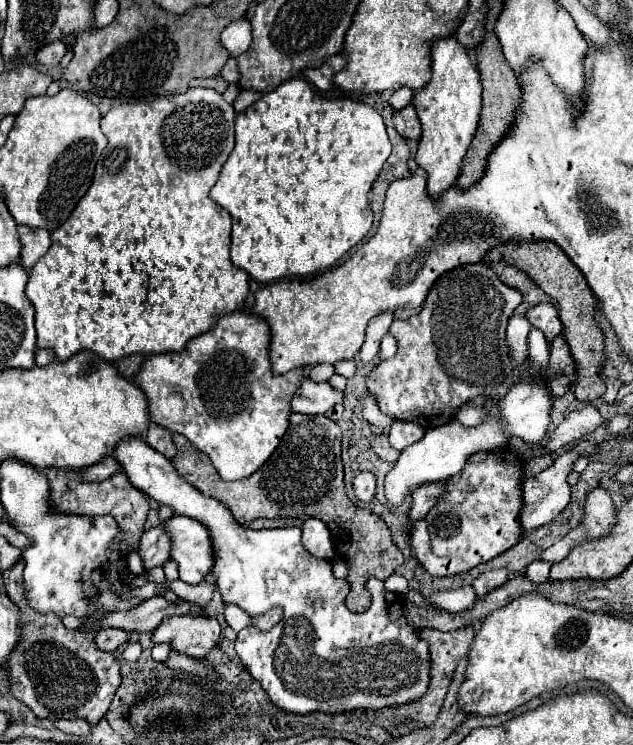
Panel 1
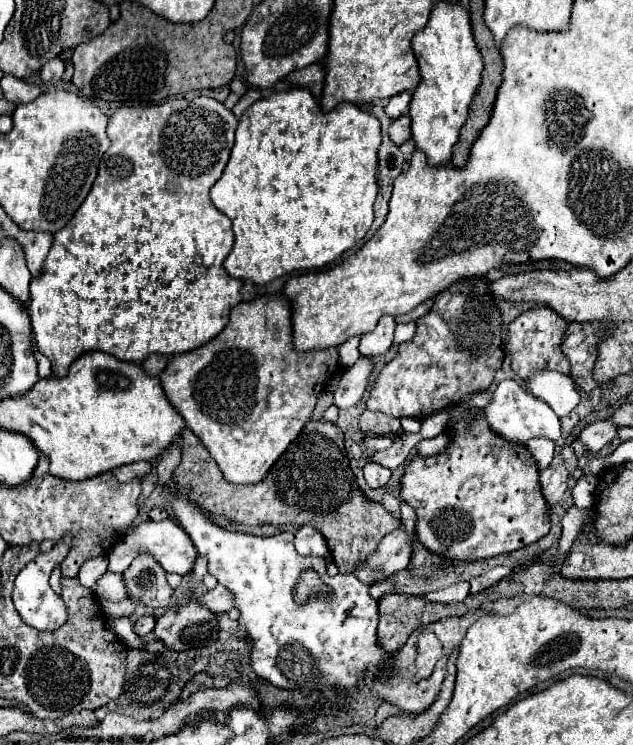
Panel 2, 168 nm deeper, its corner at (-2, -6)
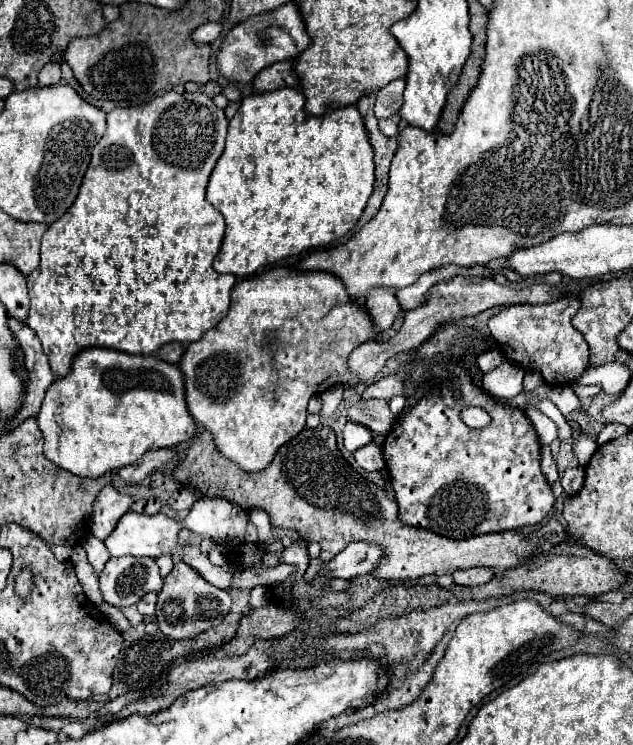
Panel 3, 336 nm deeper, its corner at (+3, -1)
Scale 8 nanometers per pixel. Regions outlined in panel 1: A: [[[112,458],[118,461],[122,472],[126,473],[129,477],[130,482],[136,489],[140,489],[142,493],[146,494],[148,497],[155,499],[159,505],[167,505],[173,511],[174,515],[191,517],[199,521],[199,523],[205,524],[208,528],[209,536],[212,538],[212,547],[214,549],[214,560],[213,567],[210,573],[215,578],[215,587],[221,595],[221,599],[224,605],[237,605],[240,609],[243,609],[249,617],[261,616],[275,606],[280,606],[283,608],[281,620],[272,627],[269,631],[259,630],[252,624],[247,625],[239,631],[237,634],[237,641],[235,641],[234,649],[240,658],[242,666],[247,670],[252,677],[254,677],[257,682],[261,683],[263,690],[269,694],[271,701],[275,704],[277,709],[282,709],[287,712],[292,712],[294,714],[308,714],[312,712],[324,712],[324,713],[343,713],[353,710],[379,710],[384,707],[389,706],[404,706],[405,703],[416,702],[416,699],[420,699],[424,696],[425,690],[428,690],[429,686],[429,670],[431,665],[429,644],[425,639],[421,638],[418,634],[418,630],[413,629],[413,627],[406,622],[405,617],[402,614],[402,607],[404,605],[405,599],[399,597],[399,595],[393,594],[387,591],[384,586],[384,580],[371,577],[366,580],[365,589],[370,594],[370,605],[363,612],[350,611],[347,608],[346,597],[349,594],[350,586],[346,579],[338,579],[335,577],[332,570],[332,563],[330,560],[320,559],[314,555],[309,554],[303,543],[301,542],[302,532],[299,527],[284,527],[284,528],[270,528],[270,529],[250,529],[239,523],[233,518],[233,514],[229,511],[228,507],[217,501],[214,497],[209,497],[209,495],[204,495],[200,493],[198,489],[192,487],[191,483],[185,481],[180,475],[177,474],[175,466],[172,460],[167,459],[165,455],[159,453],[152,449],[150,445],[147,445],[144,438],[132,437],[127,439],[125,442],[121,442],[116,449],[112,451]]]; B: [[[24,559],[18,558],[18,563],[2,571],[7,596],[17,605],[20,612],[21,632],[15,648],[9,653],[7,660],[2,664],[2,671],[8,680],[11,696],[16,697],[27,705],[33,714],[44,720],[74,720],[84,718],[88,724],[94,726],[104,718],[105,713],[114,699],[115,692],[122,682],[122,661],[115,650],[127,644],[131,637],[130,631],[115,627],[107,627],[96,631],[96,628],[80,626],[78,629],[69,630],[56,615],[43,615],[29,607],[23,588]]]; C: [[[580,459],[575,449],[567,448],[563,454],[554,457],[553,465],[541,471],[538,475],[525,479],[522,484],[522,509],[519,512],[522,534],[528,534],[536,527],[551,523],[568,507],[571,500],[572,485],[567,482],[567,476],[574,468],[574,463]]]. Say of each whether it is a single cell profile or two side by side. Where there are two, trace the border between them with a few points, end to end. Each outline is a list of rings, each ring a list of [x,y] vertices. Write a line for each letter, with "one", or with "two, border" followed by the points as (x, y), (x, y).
A: one
B: two, border (98, 632), (94, 637), (94, 642), (102, 650), (114, 651)
C: one

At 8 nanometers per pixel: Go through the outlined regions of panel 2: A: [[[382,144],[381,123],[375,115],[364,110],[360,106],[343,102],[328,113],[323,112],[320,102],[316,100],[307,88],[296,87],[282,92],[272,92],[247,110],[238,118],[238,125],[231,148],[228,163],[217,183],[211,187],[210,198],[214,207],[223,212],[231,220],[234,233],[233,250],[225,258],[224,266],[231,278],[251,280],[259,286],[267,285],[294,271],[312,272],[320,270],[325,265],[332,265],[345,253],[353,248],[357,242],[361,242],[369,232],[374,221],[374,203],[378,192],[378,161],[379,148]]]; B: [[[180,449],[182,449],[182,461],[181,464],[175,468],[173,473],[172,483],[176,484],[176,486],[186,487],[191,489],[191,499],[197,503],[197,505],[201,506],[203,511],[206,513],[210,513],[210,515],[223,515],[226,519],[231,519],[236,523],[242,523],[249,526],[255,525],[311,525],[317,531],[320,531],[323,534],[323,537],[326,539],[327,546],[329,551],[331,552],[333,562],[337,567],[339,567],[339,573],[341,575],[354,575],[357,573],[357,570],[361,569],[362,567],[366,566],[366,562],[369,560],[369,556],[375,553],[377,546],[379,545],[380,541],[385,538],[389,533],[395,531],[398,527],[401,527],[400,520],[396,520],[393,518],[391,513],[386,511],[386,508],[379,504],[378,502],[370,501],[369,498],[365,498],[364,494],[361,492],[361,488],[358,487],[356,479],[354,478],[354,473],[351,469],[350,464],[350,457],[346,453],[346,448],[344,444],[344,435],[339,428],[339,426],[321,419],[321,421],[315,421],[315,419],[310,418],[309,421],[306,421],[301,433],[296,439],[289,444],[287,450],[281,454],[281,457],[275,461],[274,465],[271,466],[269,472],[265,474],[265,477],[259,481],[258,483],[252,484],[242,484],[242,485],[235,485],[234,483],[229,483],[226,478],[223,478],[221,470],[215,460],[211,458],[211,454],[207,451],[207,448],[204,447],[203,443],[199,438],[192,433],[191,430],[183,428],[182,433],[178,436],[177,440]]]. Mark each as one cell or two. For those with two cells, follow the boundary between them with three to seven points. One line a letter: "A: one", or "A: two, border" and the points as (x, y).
A: one
B: one

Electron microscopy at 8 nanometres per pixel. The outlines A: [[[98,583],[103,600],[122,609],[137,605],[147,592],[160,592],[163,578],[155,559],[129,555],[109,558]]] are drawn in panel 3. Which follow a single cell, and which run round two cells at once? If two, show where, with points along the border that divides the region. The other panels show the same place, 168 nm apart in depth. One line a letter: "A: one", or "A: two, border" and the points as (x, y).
A: one

